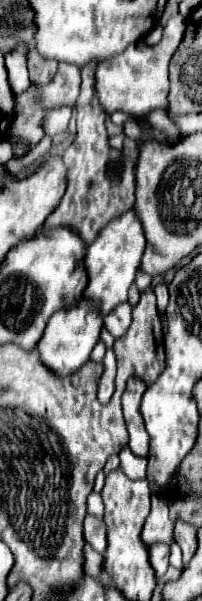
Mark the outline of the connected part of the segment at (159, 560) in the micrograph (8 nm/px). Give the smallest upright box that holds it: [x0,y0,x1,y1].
[148,544,170,578]

